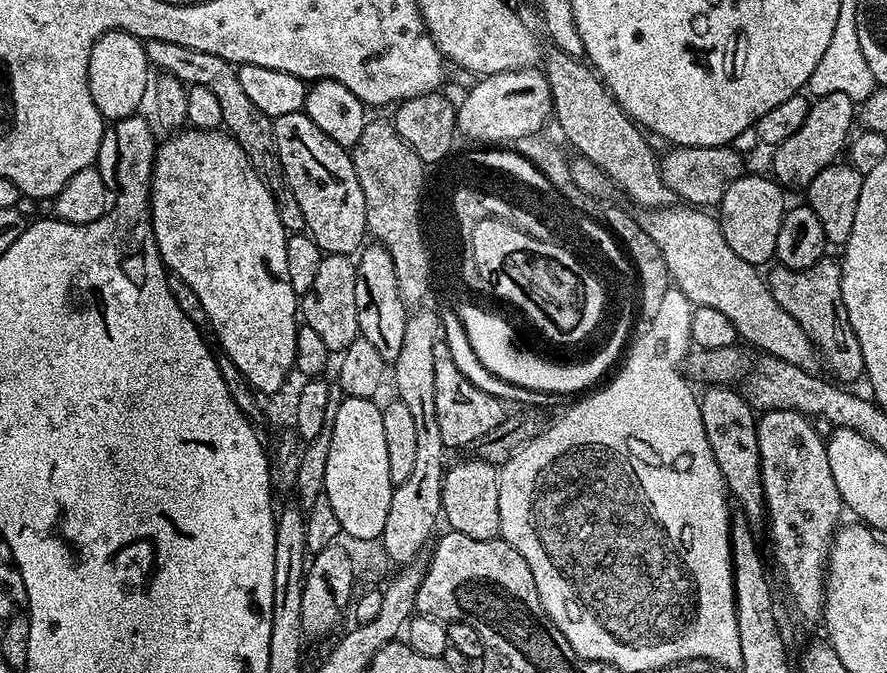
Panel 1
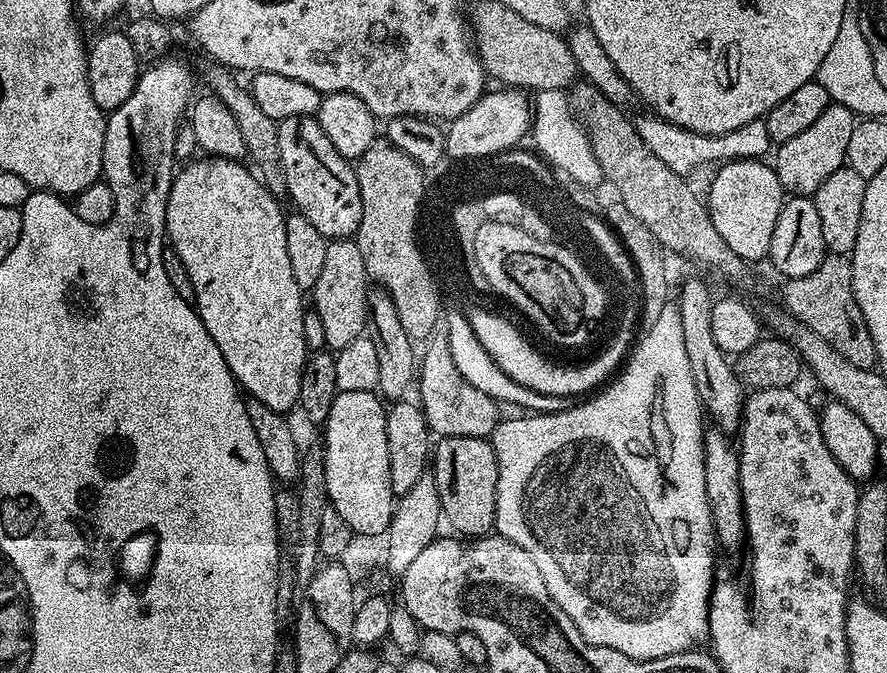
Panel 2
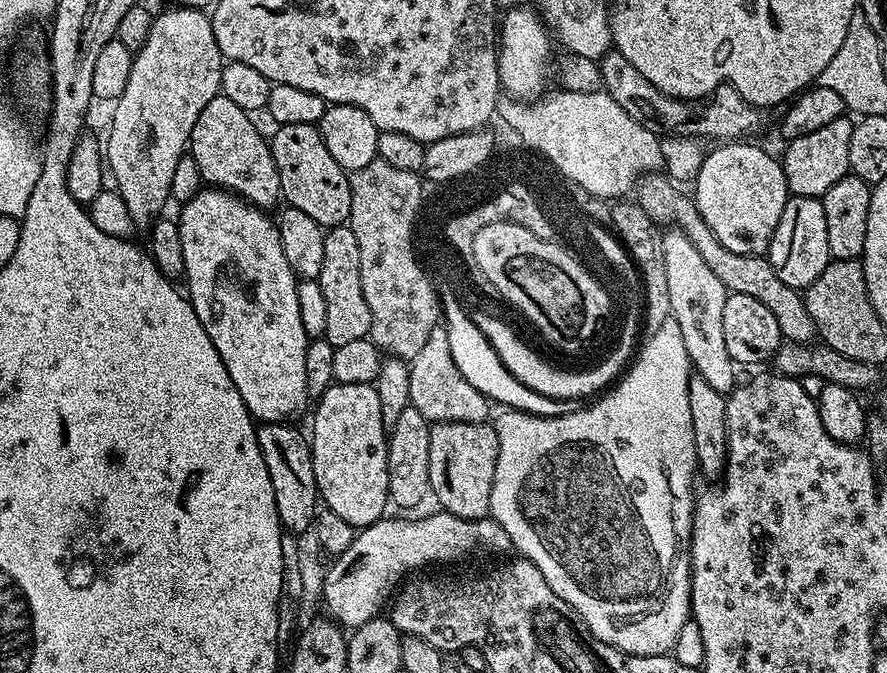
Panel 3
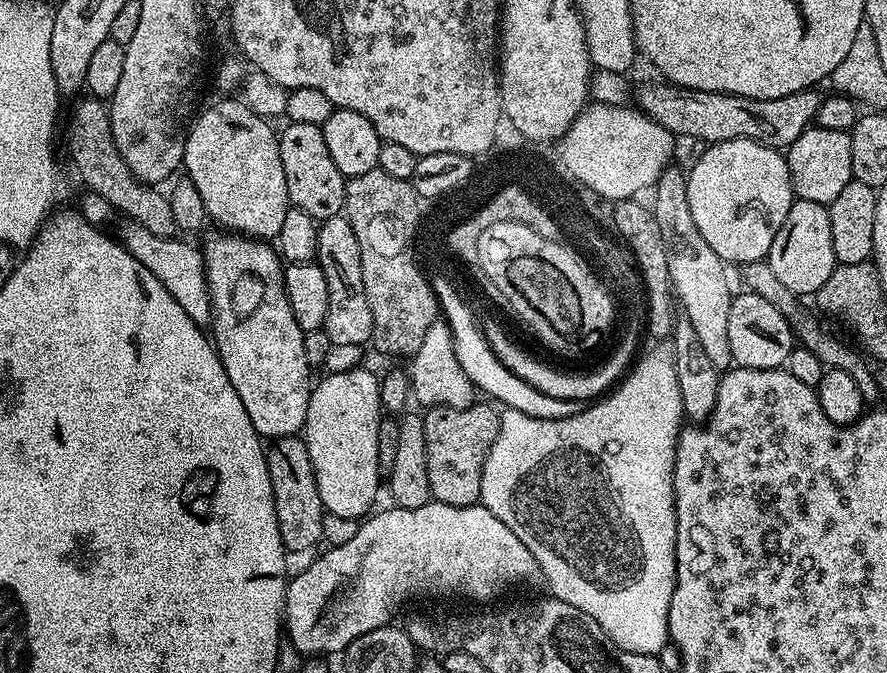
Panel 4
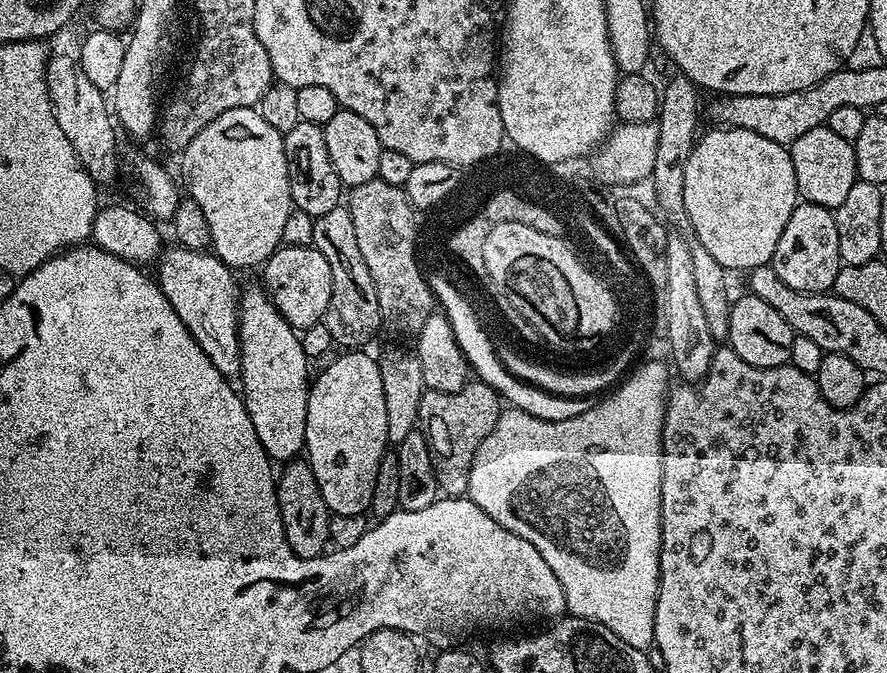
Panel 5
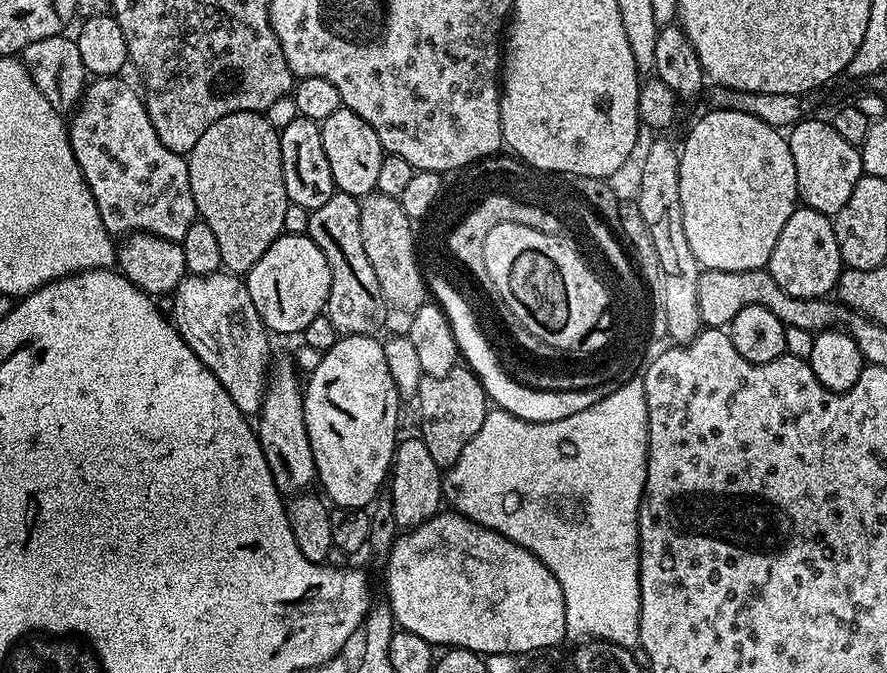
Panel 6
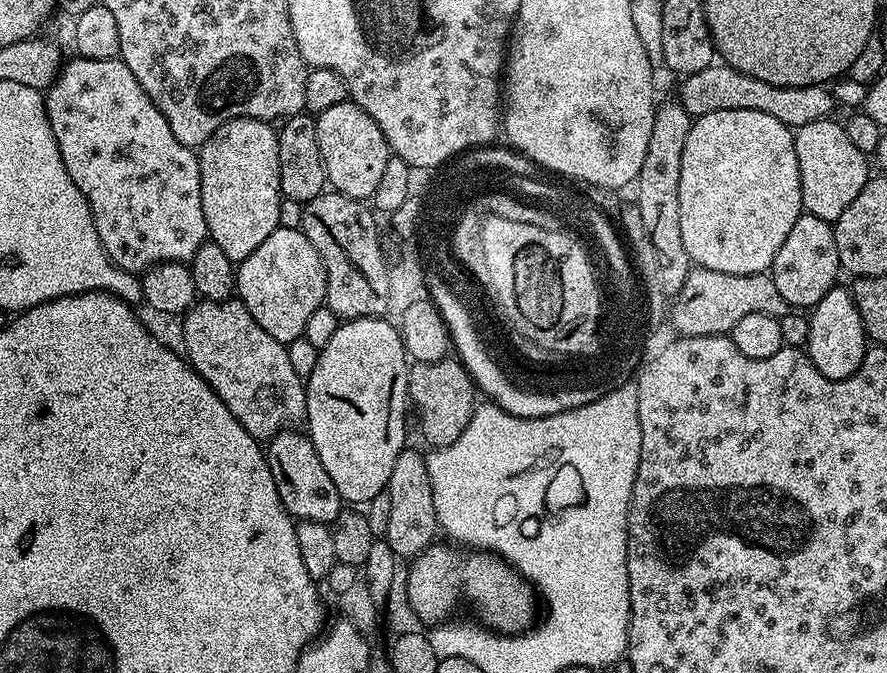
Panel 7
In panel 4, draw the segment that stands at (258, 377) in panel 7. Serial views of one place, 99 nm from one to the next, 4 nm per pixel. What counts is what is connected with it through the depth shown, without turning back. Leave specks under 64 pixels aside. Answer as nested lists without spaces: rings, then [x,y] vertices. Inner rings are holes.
[[[125,219],[124,225],[120,228],[118,239],[124,248],[166,286],[166,291],[194,322],[201,326],[208,326],[212,323],[212,299],[208,293],[208,279],[204,273],[204,253],[199,247],[192,244],[183,244],[176,236],[159,236],[150,234],[146,226],[142,226],[136,220]]]

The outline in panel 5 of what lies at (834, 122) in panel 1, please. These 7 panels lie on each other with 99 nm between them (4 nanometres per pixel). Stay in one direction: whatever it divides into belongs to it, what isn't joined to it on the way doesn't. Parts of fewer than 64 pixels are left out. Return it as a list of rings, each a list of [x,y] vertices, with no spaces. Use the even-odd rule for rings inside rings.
[[[825,126],[806,130],[802,138],[798,138],[790,145],[790,151],[794,162],[794,178],[799,199],[833,210],[842,206],[850,186],[854,186],[858,179],[853,141],[841,138],[839,134],[834,134],[834,130]]]

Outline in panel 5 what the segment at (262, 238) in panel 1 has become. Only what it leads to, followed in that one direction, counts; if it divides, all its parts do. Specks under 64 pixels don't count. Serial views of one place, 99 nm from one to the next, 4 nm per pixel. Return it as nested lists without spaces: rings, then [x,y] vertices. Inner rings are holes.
[[[245,287],[240,294],[240,375],[238,377],[238,384],[241,384],[239,384],[239,387],[242,389],[246,410],[250,414],[250,422],[254,422],[254,430],[258,430],[258,442],[262,442],[262,446],[266,450],[269,460],[273,462],[295,460],[304,452],[306,410],[308,409],[308,389],[310,387],[310,375],[308,376],[308,372],[310,373],[310,357],[302,350],[302,342],[300,341],[297,329],[292,328],[290,322],[286,322],[286,318],[282,318],[282,314],[278,314],[274,302],[269,298],[263,287]]]

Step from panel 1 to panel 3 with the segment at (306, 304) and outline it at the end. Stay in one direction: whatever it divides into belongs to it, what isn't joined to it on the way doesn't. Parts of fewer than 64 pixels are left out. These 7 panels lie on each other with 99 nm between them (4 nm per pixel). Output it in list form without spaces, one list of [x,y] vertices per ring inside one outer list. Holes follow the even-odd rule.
[[[347,226],[325,231],[326,255],[322,257],[320,285],[326,297],[326,330],[323,339],[329,340],[333,348],[347,346],[349,342],[365,339],[371,330],[371,314],[362,292],[362,275],[359,265],[358,238]]]

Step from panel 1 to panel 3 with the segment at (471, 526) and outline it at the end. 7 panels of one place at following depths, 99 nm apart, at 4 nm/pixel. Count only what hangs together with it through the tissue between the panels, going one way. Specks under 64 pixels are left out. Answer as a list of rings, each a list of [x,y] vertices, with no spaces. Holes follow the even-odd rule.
[[[442,422],[430,427],[431,495],[441,509],[463,520],[482,520],[491,513],[490,490],[494,486],[494,466],[498,462],[498,434],[495,423]]]

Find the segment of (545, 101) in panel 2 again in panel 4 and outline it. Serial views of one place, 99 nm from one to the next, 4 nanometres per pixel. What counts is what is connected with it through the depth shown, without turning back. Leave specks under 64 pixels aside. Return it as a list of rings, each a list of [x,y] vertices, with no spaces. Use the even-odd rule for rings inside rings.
[[[591,103],[576,116],[564,135],[561,137],[560,164],[575,175],[579,185],[608,199],[608,202],[631,199],[637,190],[655,186],[658,178],[671,165],[672,150],[676,138],[664,127],[659,126],[641,110],[627,105],[610,106],[609,104]]]

